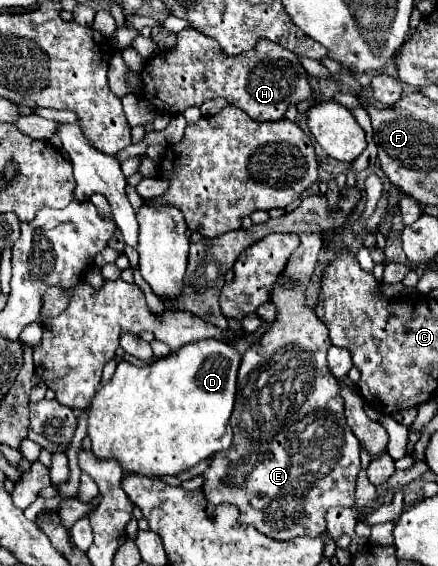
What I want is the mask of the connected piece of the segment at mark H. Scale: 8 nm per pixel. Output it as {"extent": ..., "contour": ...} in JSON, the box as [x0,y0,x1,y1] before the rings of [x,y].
{"extent":[138,28,312,122],"contour":[[[194,28],[178,32],[176,46],[148,60],[138,78],[142,96],[158,112],[170,114],[180,114],[190,106],[200,106],[204,100],[220,96],[232,106],[242,108],[256,122],[276,122],[284,118],[288,104],[312,96],[306,70],[298,64],[296,54],[284,46],[270,40],[258,40],[252,50],[228,56],[216,40]]]}

